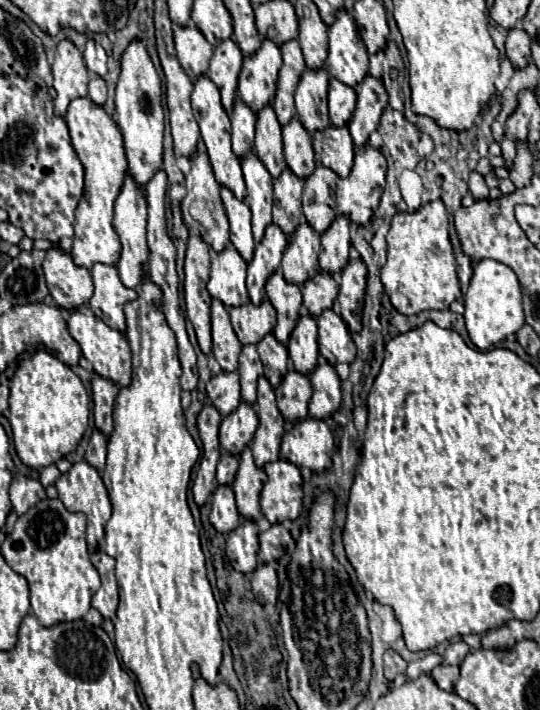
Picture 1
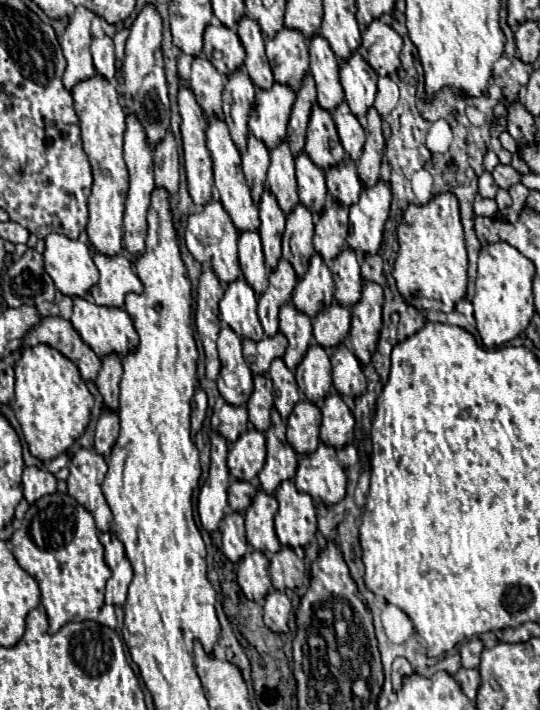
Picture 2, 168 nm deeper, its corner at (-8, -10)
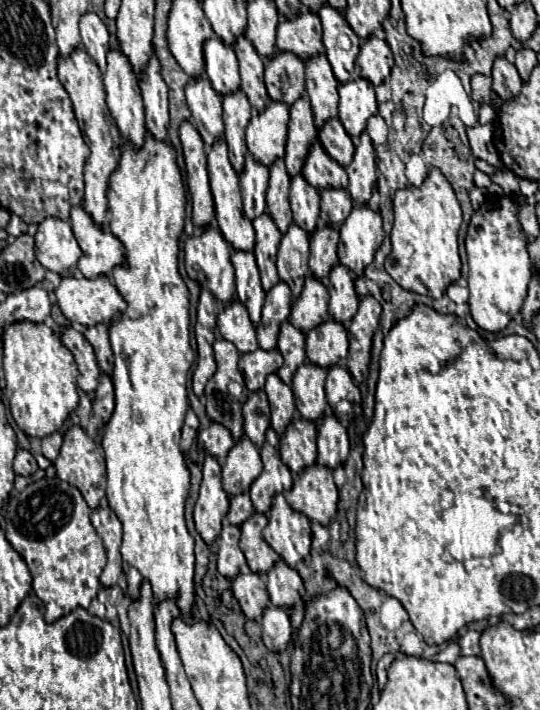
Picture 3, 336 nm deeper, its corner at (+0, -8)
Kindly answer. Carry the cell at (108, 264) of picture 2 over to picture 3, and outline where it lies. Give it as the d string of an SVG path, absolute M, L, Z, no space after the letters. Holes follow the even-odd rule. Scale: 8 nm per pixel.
M82 207L72 209L70 225L82 249L78 269L84 277L108 277L116 265L126 265L122 243L112 233L96 227Z

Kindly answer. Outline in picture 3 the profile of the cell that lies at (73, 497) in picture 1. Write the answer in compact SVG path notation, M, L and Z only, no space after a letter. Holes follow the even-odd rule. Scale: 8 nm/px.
M72 427L66 435L64 435L64 443L60 449L58 459L54 461L56 473L62 481L76 485L76 489L80 489L84 501L88 503L90 509L98 509L100 501L104 499L104 489L106 489L106 481L104 481L104 451L102 447L98 447L84 429L80 427Z

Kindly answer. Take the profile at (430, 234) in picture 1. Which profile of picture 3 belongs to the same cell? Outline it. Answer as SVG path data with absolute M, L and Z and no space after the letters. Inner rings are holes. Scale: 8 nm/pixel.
M430 169L420 187L406 187L394 197L392 253L386 257L386 273L402 287L418 295L440 299L448 285L460 279L458 229L462 223L460 203L454 189L438 169Z

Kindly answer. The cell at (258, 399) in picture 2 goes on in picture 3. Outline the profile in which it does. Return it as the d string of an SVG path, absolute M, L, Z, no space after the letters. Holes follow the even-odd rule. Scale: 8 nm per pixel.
M262 389L256 391L256 393L248 393L248 397L244 401L244 407L242 407L242 415L244 415L244 431L246 431L246 437L256 447L262 447L264 433L270 427L268 397L266 397L266 393Z

